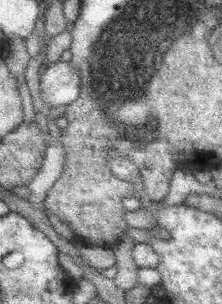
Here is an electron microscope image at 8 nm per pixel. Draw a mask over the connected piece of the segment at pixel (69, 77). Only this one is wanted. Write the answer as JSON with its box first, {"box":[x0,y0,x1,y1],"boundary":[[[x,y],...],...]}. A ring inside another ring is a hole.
{"box":[40,59,81,107],"boundary":[[[60,59],[42,69],[40,81],[42,101],[50,107],[71,107],[81,96],[81,71],[73,63]]]}

